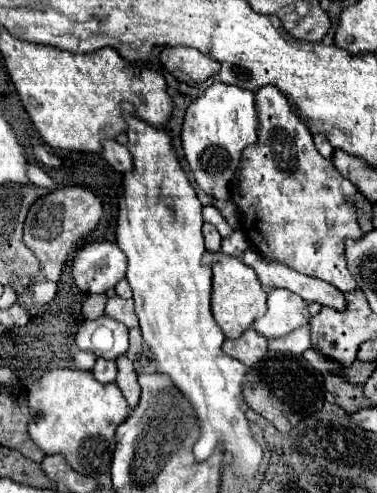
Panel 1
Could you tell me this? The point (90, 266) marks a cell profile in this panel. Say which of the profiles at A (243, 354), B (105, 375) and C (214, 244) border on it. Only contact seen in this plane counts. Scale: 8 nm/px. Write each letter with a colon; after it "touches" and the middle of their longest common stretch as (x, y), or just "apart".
A: apart
B: apart
C: apart

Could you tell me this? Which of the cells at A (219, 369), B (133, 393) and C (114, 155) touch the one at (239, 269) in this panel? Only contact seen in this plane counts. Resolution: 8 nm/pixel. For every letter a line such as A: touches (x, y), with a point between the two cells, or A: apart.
A: touches (210, 295)
B: apart
C: apart

